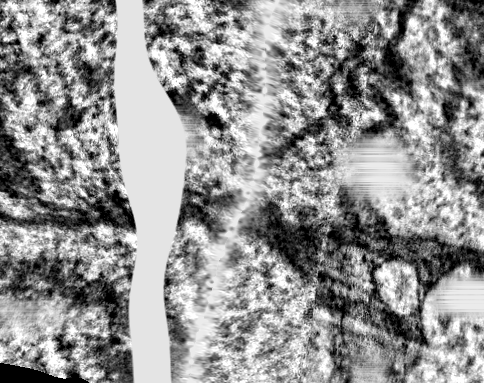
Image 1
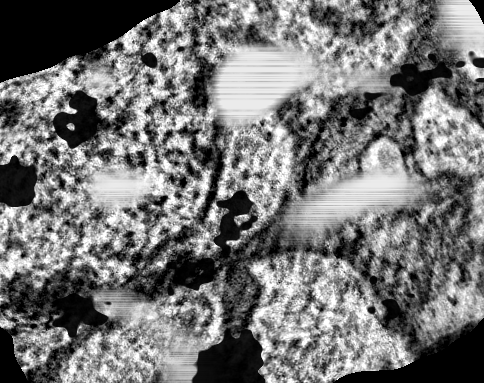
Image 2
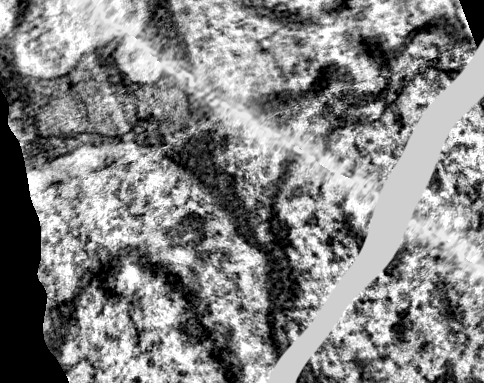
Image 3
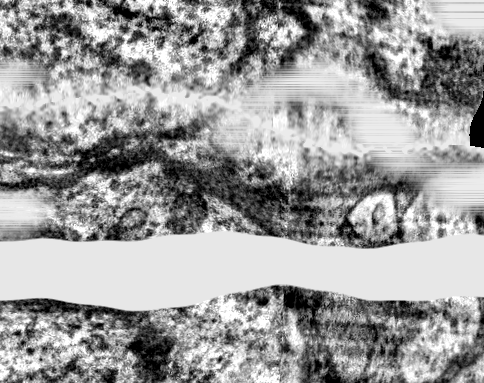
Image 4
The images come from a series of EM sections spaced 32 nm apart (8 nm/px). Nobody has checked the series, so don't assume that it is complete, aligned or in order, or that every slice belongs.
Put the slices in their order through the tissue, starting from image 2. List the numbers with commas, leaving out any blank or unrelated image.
2, 4, 1, 3

